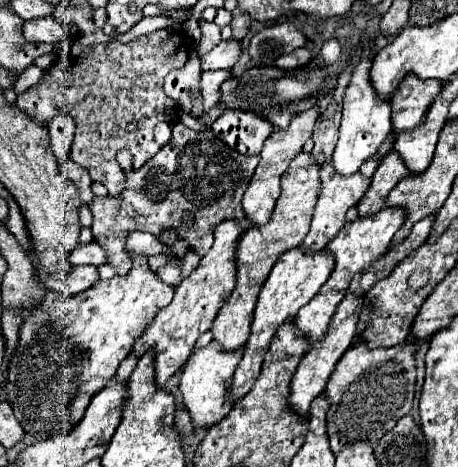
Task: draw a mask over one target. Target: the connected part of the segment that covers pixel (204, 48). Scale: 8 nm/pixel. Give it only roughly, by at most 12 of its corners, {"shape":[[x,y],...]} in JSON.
{"shape":[[201,21],[201,45],[197,51],[207,55],[221,41],[221,27]]}

